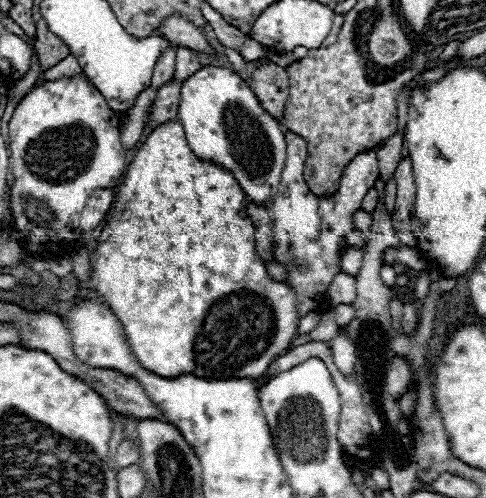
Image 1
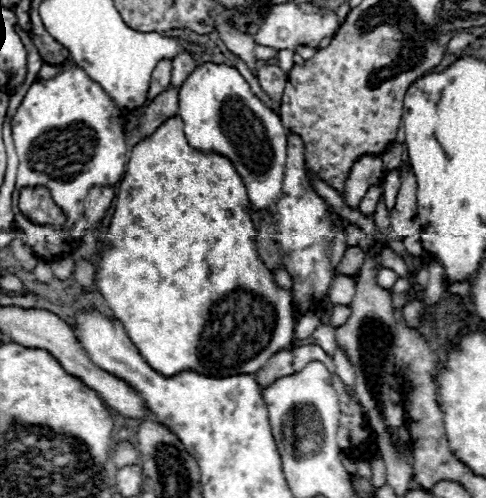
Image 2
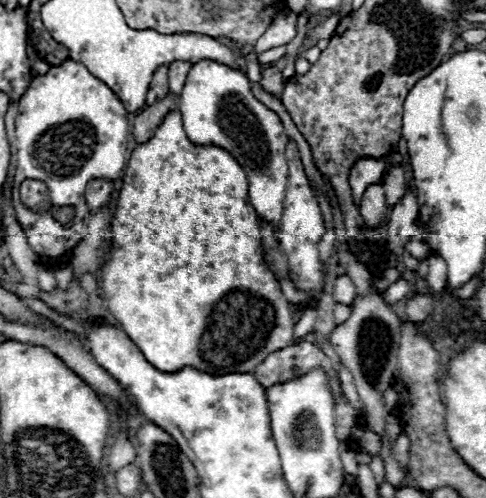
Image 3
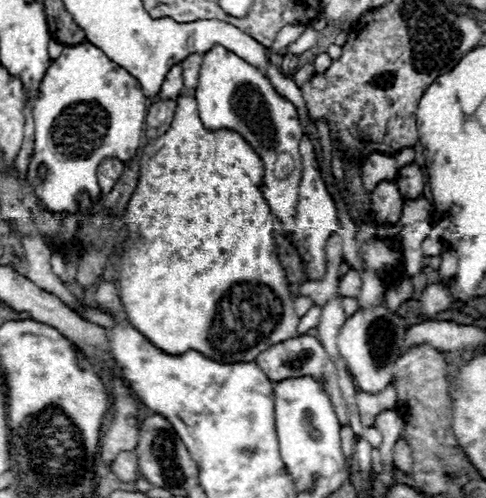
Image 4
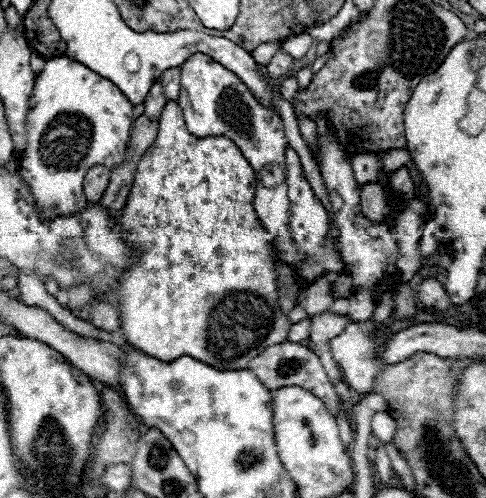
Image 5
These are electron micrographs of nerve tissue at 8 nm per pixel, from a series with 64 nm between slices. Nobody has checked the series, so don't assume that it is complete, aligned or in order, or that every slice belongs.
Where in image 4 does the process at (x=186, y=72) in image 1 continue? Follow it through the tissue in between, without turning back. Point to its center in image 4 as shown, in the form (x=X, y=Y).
(x=192, y=65)

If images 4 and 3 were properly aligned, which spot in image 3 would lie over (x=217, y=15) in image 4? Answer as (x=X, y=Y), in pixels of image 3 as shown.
(x=198, y=25)

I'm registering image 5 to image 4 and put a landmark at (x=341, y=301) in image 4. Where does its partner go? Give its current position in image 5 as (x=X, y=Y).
(x=333, y=306)

